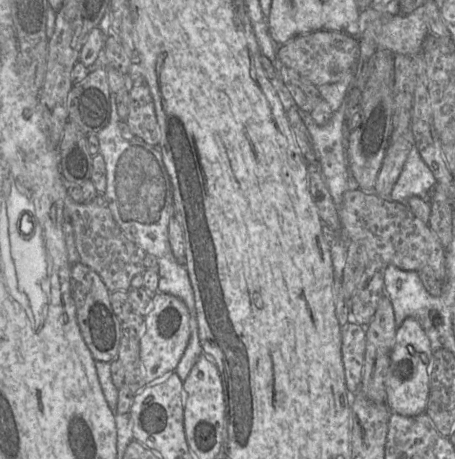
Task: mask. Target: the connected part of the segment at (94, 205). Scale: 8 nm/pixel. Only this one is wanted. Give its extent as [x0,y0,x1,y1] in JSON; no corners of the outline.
[64,194,146,292]

